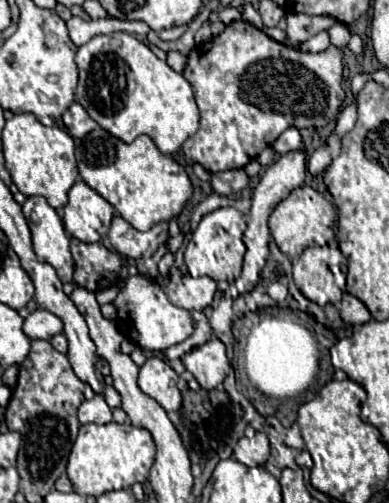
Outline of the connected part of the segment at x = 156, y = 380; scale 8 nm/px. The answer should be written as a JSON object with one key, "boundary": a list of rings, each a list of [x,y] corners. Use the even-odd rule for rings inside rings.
{"boundary":[[[148,356],[140,368],[140,388],[148,396],[152,396],[166,412],[180,410],[182,396],[176,386],[178,374],[170,368],[170,364],[158,356]]]}

